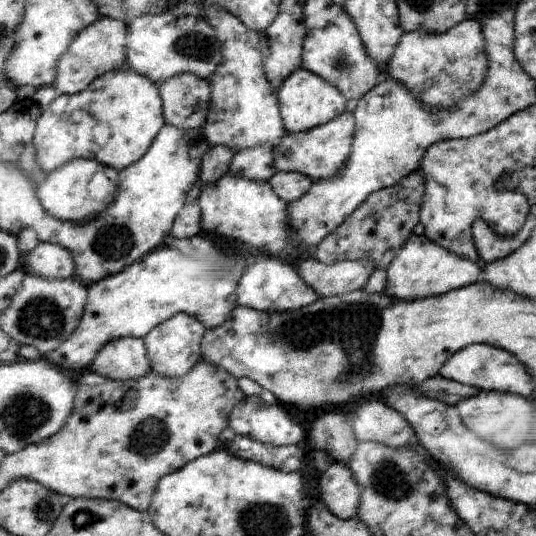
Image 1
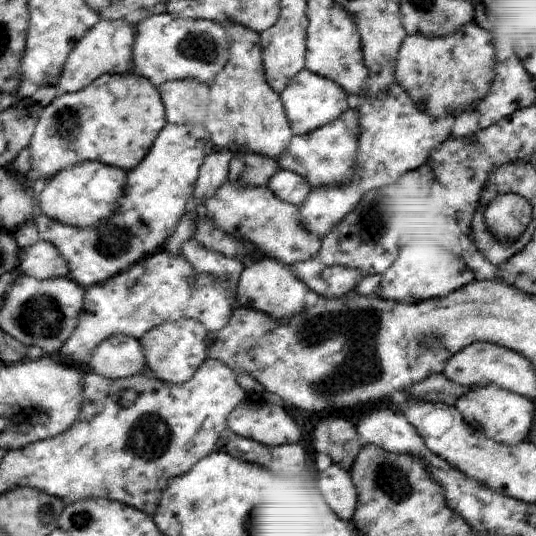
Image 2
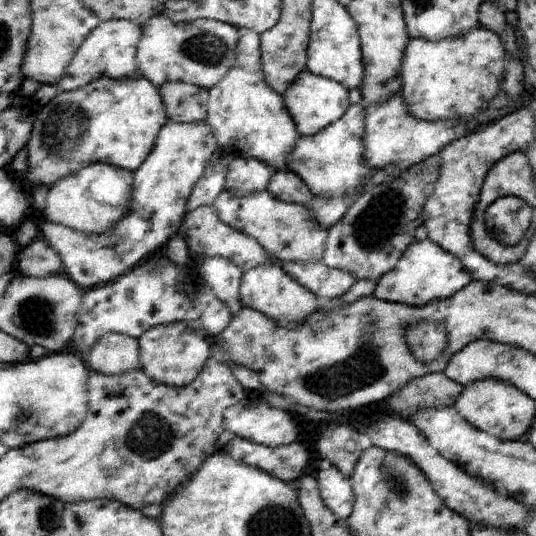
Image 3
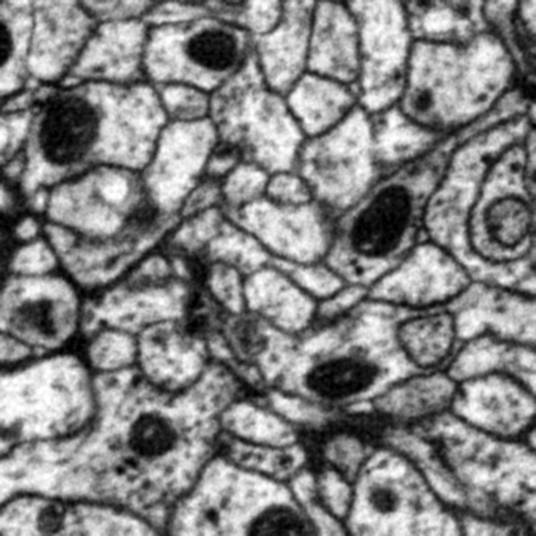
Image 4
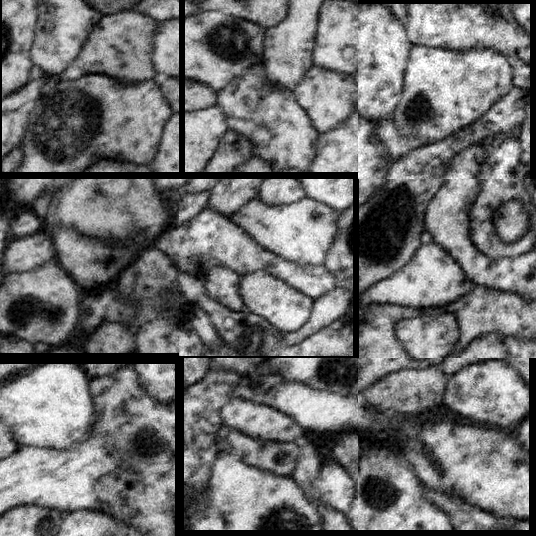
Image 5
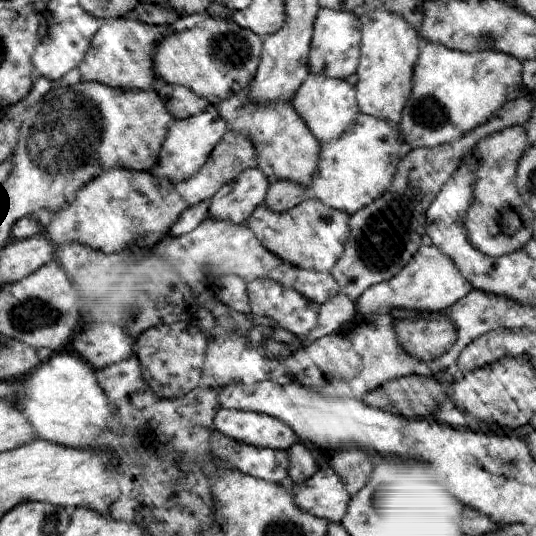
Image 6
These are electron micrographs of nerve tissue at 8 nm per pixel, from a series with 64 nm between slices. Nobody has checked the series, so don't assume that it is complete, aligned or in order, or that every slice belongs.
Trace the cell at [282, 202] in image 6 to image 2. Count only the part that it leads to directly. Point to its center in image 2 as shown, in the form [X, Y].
[294, 189]

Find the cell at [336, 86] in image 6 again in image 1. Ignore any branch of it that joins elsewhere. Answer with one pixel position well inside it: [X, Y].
[308, 102]

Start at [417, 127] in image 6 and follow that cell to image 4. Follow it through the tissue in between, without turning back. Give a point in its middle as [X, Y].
[449, 85]

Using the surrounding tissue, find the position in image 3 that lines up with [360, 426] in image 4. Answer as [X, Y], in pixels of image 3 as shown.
[360, 426]

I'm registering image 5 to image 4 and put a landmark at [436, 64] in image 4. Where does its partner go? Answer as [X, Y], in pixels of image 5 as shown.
[430, 67]

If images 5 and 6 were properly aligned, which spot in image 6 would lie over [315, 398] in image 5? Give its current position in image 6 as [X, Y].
[311, 404]

